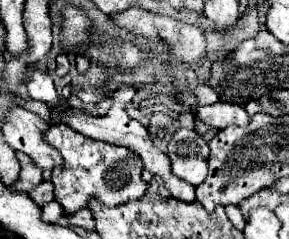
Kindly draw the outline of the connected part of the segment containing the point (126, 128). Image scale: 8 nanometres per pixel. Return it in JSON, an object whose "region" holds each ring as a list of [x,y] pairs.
{"region":[[[120,87],[120,89],[116,89],[116,91],[112,93],[112,107],[110,107],[110,111],[108,111],[104,117],[88,117],[88,115],[84,115],[84,111],[80,111],[80,109],[70,109],[70,111],[62,113],[62,121],[68,123],[72,129],[76,129],[76,131],[82,133],[82,135],[88,135],[88,137],[92,137],[92,139],[100,139],[100,141],[106,141],[106,143],[114,143],[114,145],[122,145],[122,147],[126,147],[126,149],[132,149],[134,153],[138,153],[138,155],[142,157],[144,169],[148,169],[150,173],[162,177],[162,181],[164,181],[164,185],[166,185],[166,189],[170,191],[172,197],[182,199],[182,201],[186,201],[186,203],[196,201],[196,199],[194,199],[194,197],[196,197],[196,187],[192,187],[192,185],[188,185],[186,181],[180,181],[176,175],[172,175],[168,155],[164,155],[164,153],[152,143],[152,139],[150,139],[150,135],[148,135],[148,129],[146,129],[142,123],[138,123],[138,121],[134,121],[134,119],[128,117],[126,107],[132,103],[134,95],[136,95],[136,91],[134,91],[132,87]]]}

